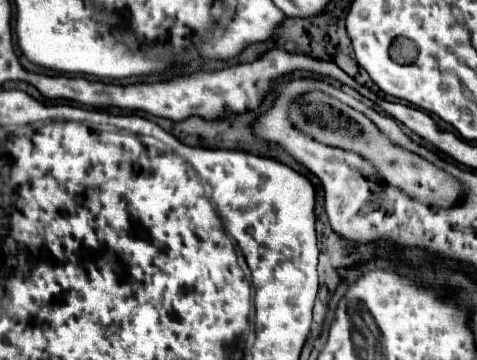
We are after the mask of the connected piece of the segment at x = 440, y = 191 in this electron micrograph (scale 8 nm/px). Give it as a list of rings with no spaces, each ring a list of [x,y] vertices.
[[[315,91],[315,93],[307,93],[307,95],[297,97],[291,103],[289,119],[293,121],[293,125],[297,129],[301,129],[303,133],[311,135],[313,139],[317,139],[321,143],[359,151],[361,155],[365,155],[375,165],[375,169],[379,171],[379,175],[387,183],[399,187],[409,197],[417,199],[425,205],[449,207],[449,205],[455,205],[461,197],[461,187],[453,177],[449,177],[447,173],[443,173],[441,169],[431,165],[429,161],[425,161],[425,159],[421,159],[421,157],[417,157],[417,155],[413,155],[401,147],[395,147],[389,139],[385,139],[377,131],[377,127],[365,115],[353,111],[351,107],[343,105],[341,101],[337,101],[325,93]]]

